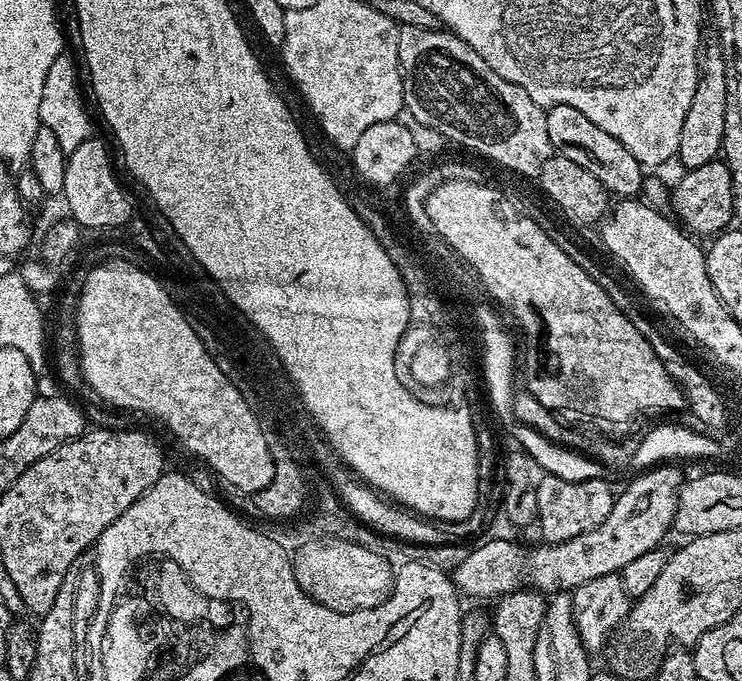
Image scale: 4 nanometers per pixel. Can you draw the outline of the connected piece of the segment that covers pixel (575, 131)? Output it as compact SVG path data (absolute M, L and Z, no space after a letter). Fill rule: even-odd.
M554 106L545 111L544 117L546 134L550 134L550 142L559 155L570 158L570 162L582 166L582 170L590 170L590 174L594 174L594 178L598 178L613 197L636 198L641 195L646 179L645 169L638 158L634 158L634 154L618 142L618 138L606 134L602 126L594 126L594 122L590 122L582 110L574 110L574 106Z

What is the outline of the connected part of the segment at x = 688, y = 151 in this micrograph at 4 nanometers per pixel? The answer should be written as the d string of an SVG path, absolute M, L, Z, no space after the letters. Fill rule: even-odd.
M716 38L710 40L709 44L707 41L703 45L698 86L694 90L690 110L686 110L686 122L682 122L678 160L684 163L685 169L697 168L717 159L723 146L723 128L726 126L726 62L719 40Z

